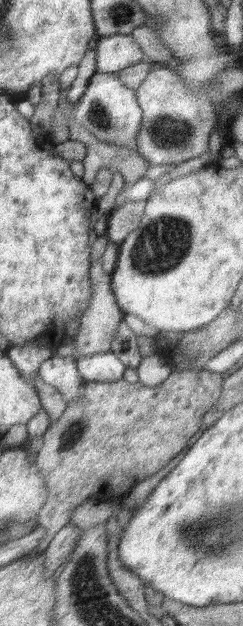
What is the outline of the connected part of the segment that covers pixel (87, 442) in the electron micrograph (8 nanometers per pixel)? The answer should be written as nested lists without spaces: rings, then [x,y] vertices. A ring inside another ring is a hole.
[[[204,369],[173,371],[161,385],[154,388],[124,379],[109,383],[86,383],[80,401],[68,403],[60,419],[52,423],[45,435],[46,445],[38,455],[37,463],[50,487],[50,498],[40,514],[39,523],[47,529],[48,536],[44,538],[39,551],[47,551],[55,536],[70,524],[84,500],[90,498],[92,501],[101,501],[111,495],[125,496],[139,482],[176,457],[188,445],[192,435],[202,427],[204,414],[218,401],[224,383],[223,373]]]

